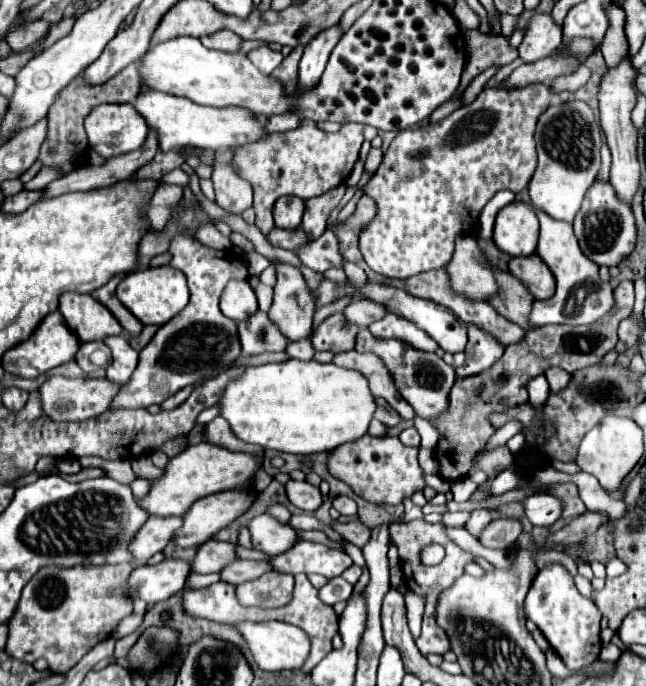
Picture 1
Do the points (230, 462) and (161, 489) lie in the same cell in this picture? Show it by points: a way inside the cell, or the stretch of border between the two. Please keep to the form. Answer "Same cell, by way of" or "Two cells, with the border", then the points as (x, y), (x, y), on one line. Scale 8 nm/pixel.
Same cell, by way of (200, 481)

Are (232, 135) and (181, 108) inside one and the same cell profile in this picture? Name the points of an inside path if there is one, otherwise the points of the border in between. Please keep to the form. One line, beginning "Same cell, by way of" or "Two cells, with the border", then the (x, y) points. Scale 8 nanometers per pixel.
Same cell, by way of (207, 122)

